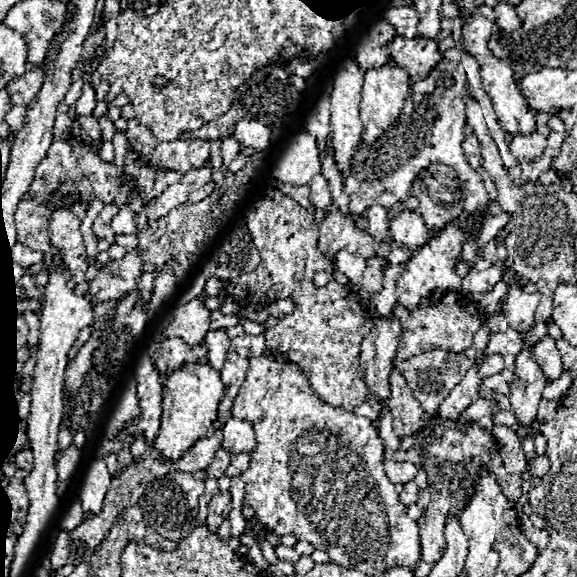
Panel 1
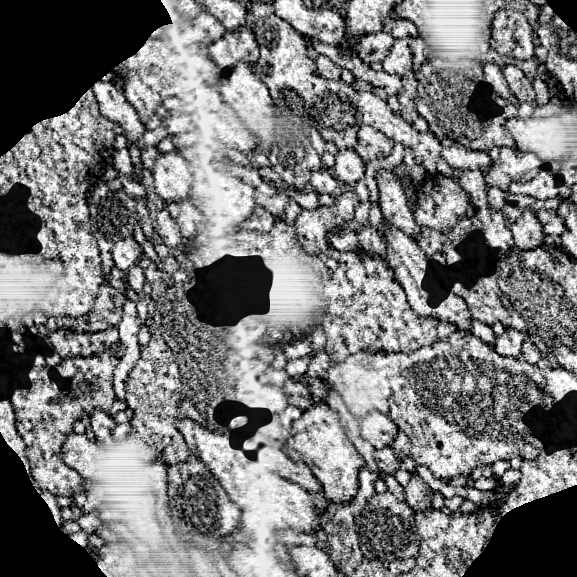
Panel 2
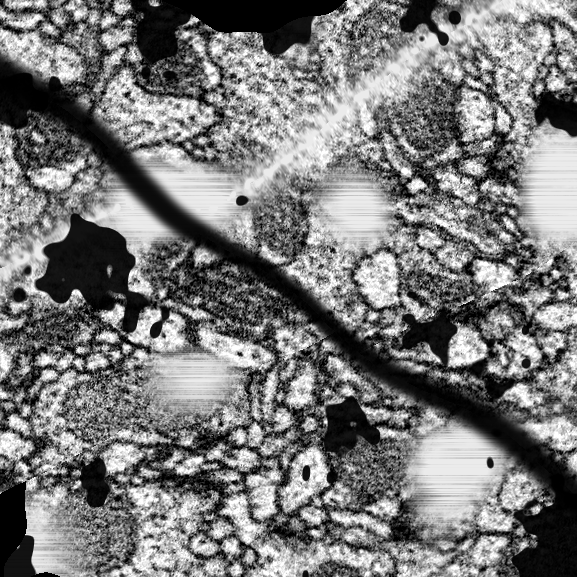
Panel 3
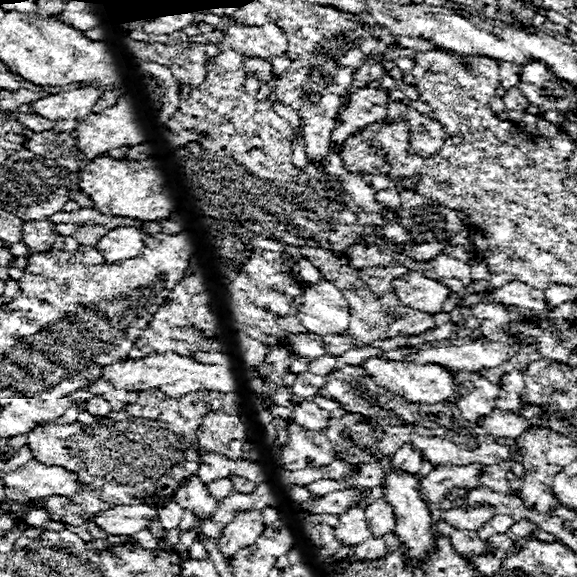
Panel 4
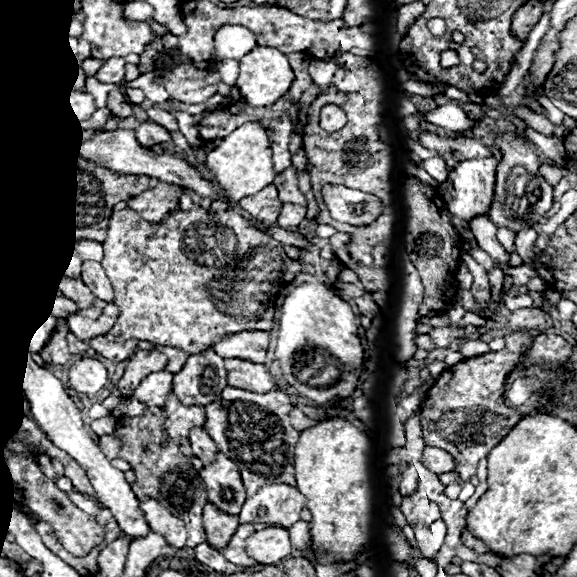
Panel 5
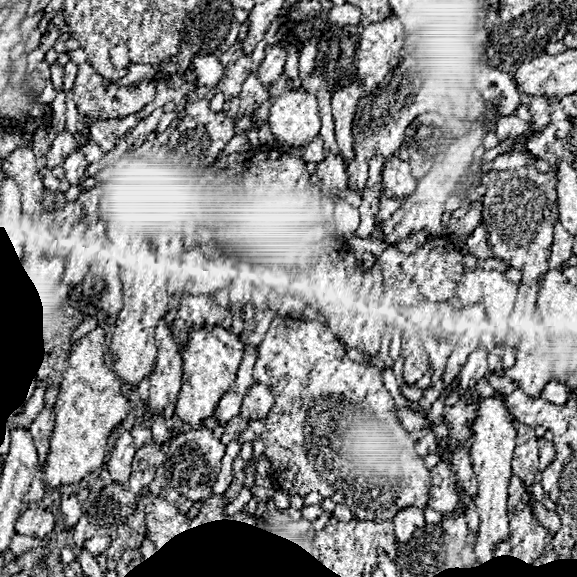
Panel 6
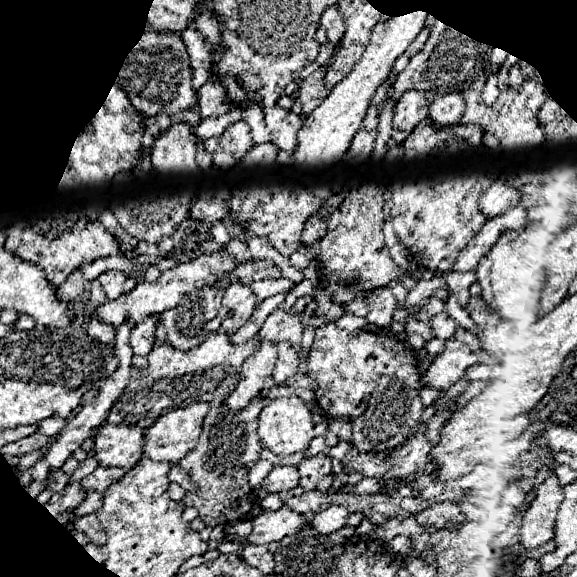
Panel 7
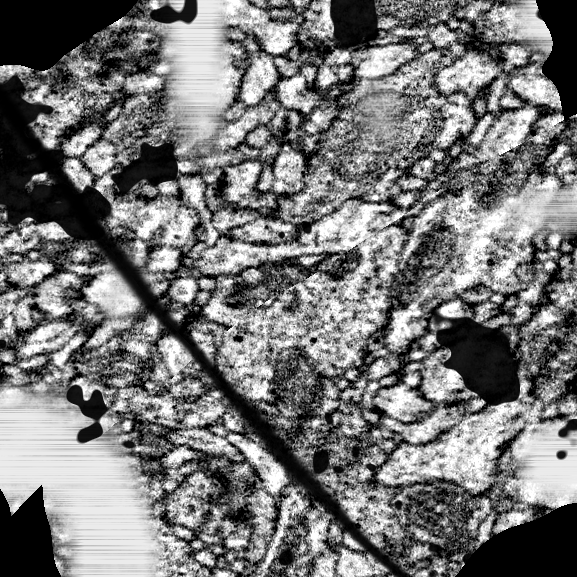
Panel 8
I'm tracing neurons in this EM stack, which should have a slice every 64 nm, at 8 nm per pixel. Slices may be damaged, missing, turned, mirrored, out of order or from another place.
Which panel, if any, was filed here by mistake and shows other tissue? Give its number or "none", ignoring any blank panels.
5

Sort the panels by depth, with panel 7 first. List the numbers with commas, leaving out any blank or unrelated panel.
7, 6, 1, 2, 4, 8, 3

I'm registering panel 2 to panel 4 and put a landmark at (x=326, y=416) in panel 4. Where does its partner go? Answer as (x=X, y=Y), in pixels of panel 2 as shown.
(x=337, y=153)

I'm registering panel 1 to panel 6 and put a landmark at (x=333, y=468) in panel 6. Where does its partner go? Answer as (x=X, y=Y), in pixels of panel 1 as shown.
(x=317, y=514)

